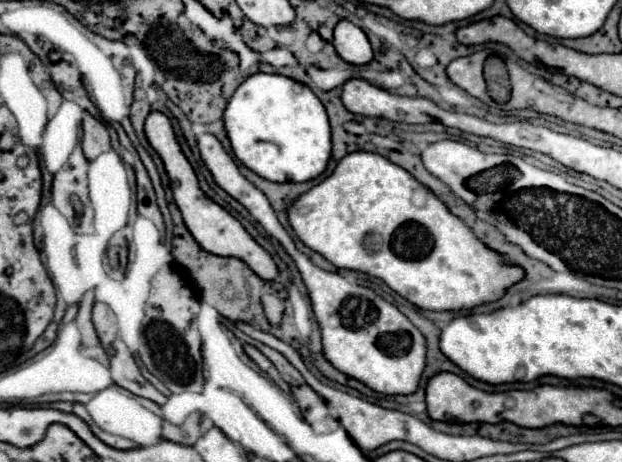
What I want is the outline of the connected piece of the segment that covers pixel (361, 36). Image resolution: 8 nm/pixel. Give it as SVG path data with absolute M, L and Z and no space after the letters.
M347 19L337 23L333 31L333 47L343 61L353 65L365 65L373 59L367 35Z

